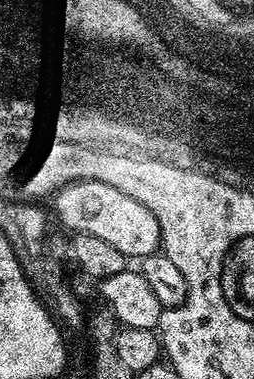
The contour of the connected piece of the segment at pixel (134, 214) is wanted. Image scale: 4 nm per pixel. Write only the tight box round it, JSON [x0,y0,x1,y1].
[54,181,160,259]

